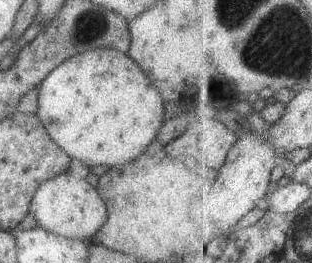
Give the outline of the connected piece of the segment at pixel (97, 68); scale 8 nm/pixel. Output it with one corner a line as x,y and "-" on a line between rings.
98,48
90,51
83,51
82,53
75,53
72,57
66,59
62,63
58,64
44,77
42,83
37,87
37,106
36,115
42,123
42,127
48,133
48,137
54,141
56,145
68,157
71,159
77,159
82,161
84,165
106,165
111,168
112,166
124,165
127,161
134,161
138,155
145,151
146,147
151,143
152,140
157,136
158,130
164,121
163,105
164,101
160,97
159,91
149,83
148,79
144,75
144,72
134,63
133,59
128,57
128,54
122,53
121,51
110,49
110,48

